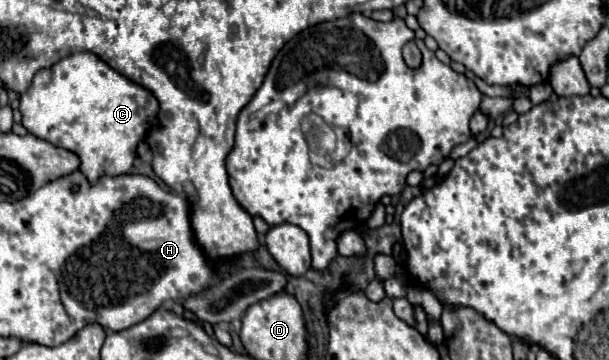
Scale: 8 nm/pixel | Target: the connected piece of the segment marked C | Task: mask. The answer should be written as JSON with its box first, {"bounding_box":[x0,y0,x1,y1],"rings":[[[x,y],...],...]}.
{"bounding_box":[20,52,156,182],"rings":[[[80,52],[36,74],[32,86],[20,96],[24,128],[40,140],[66,148],[80,156],[82,174],[88,182],[100,176],[126,174],[136,158],[136,144],[154,126],[156,98],[112,70],[96,54]]]}

